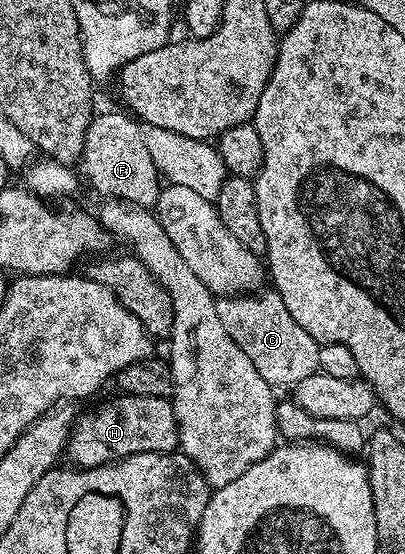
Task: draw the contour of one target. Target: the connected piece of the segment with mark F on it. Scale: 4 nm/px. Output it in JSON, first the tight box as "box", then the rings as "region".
{"box":[81,111,161,208],"region":[[[107,111],[104,115],[96,114],[91,120],[85,133],[83,158],[81,160],[82,174],[100,191],[107,195],[108,200],[129,203],[133,207],[154,208],[161,190],[161,173],[156,169],[153,157],[149,157],[149,149],[145,145],[143,127],[130,114],[119,111]]]}

